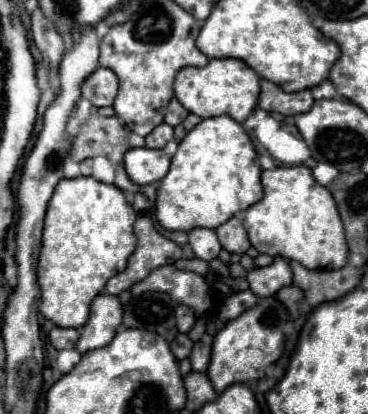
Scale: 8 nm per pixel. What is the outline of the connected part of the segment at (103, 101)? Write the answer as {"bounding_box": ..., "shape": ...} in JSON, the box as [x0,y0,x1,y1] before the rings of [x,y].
{"bounding_box":[82,67,118,107],"shape":[[[98,67],[82,83],[82,97],[86,97],[96,107],[108,107],[114,103],[118,93],[118,77],[106,67]]]}

